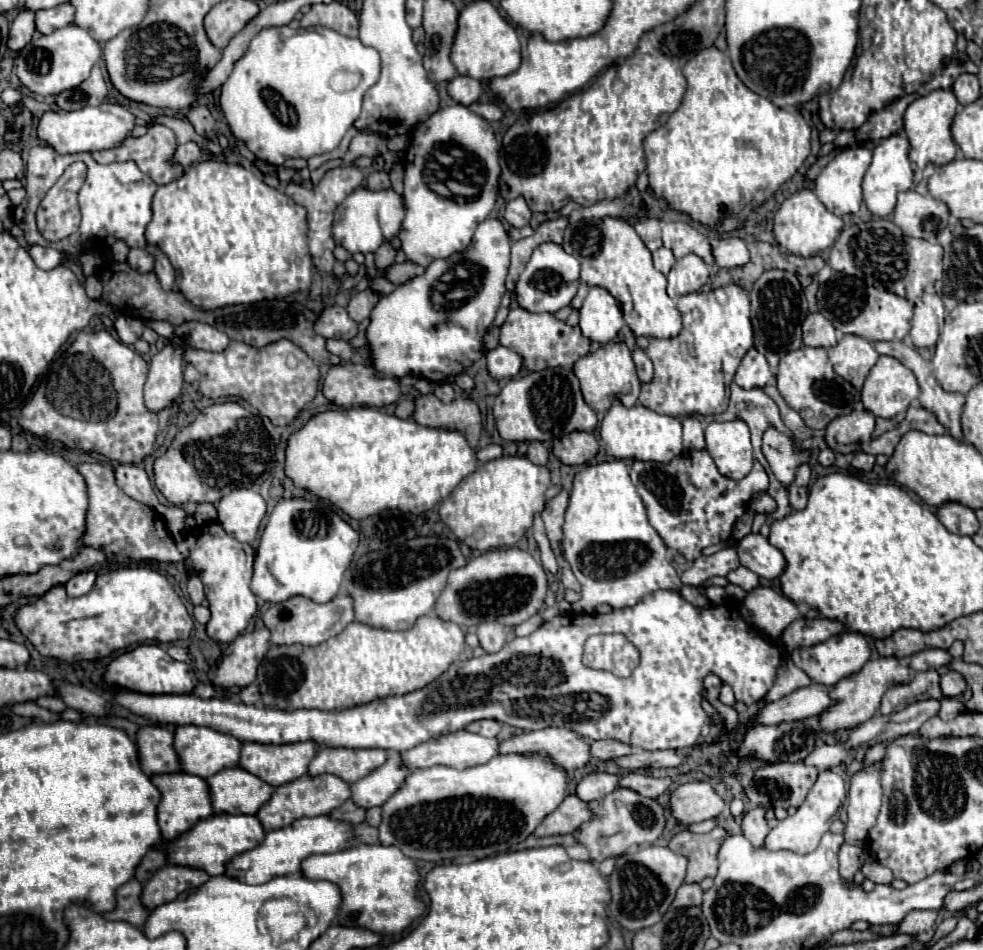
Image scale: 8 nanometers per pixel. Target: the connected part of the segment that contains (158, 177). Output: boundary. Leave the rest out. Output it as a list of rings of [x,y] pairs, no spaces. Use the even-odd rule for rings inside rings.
[[[152,124],[142,138],[126,138],[118,148],[98,150],[92,158],[100,164],[132,160],[156,184],[168,184],[184,172],[184,168],[174,168],[168,164],[176,146],[176,134],[168,126]]]

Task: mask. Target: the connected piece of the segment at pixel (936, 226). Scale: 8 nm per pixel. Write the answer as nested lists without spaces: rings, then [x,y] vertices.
[[[914,190],[898,194],[894,224],[898,224],[906,236],[934,242],[936,236],[946,228],[948,218],[950,212],[946,204],[932,196],[922,196]]]

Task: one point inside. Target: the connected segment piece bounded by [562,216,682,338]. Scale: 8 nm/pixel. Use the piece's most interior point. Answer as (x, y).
(611, 254)

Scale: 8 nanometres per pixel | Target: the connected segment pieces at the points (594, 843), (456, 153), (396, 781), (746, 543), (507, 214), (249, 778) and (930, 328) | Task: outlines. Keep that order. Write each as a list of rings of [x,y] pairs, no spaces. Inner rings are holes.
[[[620,788],[618,792],[612,792],[600,802],[590,804],[590,810],[594,812],[594,818],[582,824],[578,842],[588,848],[594,862],[602,862],[608,856],[620,856],[630,846],[654,844],[666,830],[664,806],[658,800],[646,798],[630,788]]]
[[[452,104],[434,112],[428,120],[418,124],[418,128],[412,134],[410,148],[406,152],[406,176],[402,194],[406,218],[398,234],[406,260],[426,268],[432,260],[448,258],[454,252],[466,250],[472,242],[478,224],[488,218],[488,214],[496,204],[498,178],[500,178],[498,142],[494,138],[492,126],[482,116],[476,116],[462,104]]]
[[[390,752],[380,768],[352,784],[352,800],[364,808],[382,806],[400,786],[404,786],[410,774],[412,768],[402,762],[400,752]]]
[[[760,532],[746,534],[742,540],[736,542],[736,552],[740,558],[740,564],[752,572],[756,572],[760,578],[774,580],[782,574],[786,560],[778,548],[774,548]]]
[[[516,198],[516,200],[510,200],[506,204],[506,210],[504,210],[504,218],[510,226],[514,228],[524,228],[530,224],[530,216],[532,212],[528,210],[526,202],[522,198]]]
[[[226,768],[206,780],[210,784],[212,804],[218,814],[256,814],[276,792],[258,776],[244,768]]]
[[[924,294],[920,300],[916,300],[910,330],[910,338],[916,348],[932,348],[938,340],[938,316],[934,310],[934,302],[940,302],[936,294]]]

